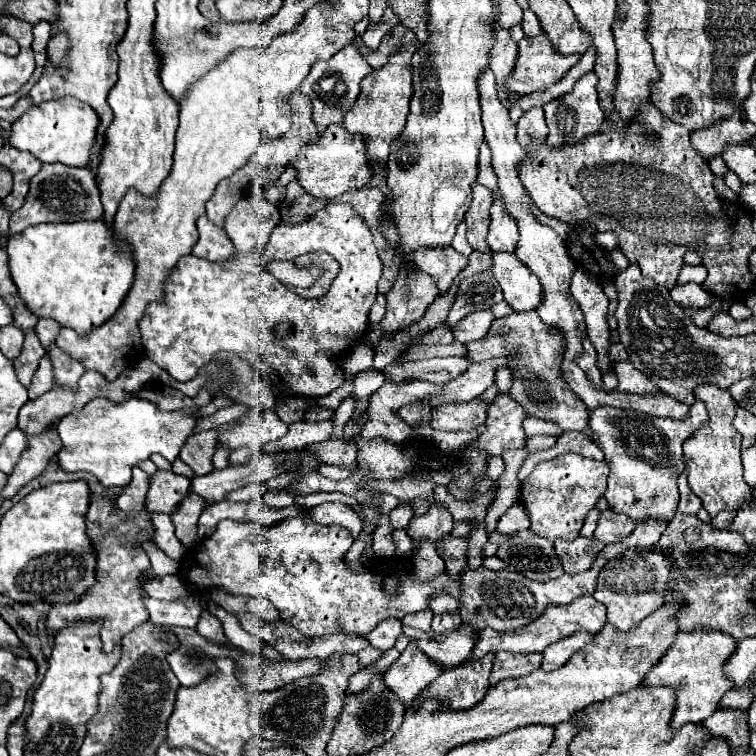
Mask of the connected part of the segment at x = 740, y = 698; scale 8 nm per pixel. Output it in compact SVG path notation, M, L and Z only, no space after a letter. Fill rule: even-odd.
M740 689L740 691L728 691L720 703L718 703L718 709L720 707L736 707L736 711L748 711L750 709L750 703L752 703L752 693L748 689Z

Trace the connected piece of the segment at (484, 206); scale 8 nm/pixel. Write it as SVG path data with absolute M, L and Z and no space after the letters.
M478 181L472 185L472 203L470 209L466 211L466 225L468 225L468 243L472 245L472 249L488 253L490 247L486 243L486 235L490 229L490 207L494 203L494 195L492 191L488 193L488 187L480 185Z

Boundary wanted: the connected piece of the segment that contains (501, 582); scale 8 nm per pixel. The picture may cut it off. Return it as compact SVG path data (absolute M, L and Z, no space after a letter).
M608 543L596 557L594 565L580 573L580 575L562 575L554 581L546 581L546 583L538 583L532 581L520 573L510 573L510 571L490 571L486 567L480 569L466 569L462 573L462 599L460 599L460 617L466 625L470 625L472 629L496 629L496 631L514 631L518 627L526 627L528 623L536 621L536 617L540 617L546 607L550 603L556 605L566 605L576 597L582 595L592 595L594 587L596 587L596 579L600 569L610 561L620 557L624 551L624 543Z

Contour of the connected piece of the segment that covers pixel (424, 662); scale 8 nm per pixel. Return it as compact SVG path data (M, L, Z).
M412 639L392 667L382 675L382 681L390 693L402 703L410 703L422 689L426 689L440 675L440 667L432 663Z

